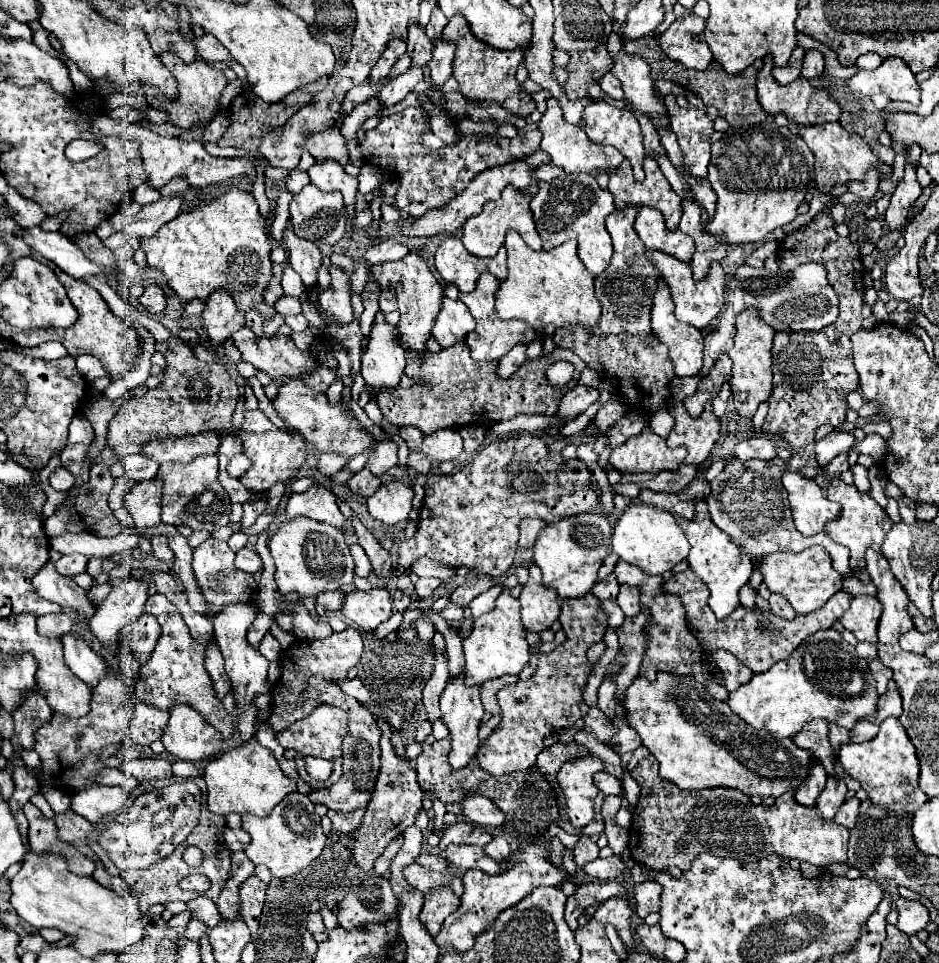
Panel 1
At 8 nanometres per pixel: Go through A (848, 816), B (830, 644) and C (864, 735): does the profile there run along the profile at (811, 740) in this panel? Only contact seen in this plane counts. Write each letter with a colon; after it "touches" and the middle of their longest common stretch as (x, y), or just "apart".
A: apart
B: touches (810, 721)
C: apart

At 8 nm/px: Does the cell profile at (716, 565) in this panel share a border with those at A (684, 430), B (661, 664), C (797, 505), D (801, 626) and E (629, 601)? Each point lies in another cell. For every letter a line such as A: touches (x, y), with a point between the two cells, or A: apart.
A: apart
B: apart
C: apart
D: touches (707, 596)
E: apart

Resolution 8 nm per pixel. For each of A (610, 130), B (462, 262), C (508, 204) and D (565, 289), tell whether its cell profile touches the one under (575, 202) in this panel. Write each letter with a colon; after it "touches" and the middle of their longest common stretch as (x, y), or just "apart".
A: apart
B: apart
C: touches (534, 224)
D: touches (576, 252)

